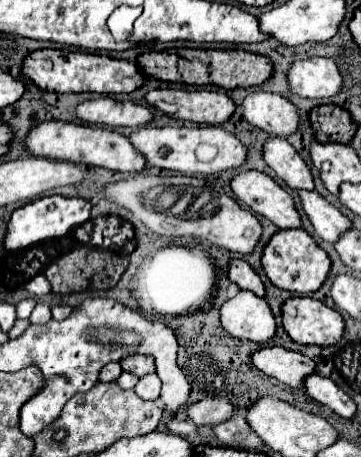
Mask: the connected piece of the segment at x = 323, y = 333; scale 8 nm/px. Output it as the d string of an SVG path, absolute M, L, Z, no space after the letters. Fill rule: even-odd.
M295 297L283 305L283 327L301 345L331 347L345 333L343 317L311 297Z

